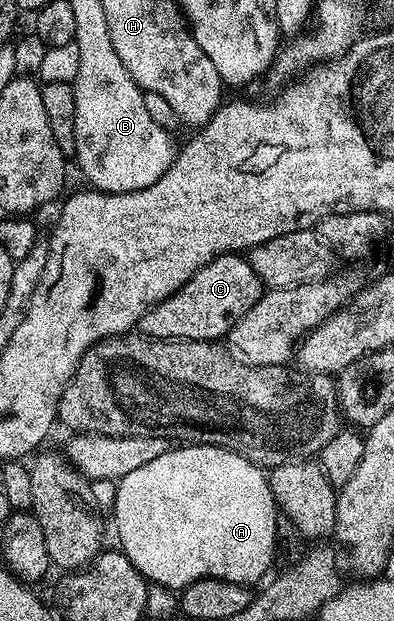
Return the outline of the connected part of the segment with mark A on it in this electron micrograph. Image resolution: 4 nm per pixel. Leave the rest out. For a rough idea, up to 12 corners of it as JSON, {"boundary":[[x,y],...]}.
{"boundary":[[180,444],[115,483],[149,583],[251,587],[277,557],[268,474]]}

